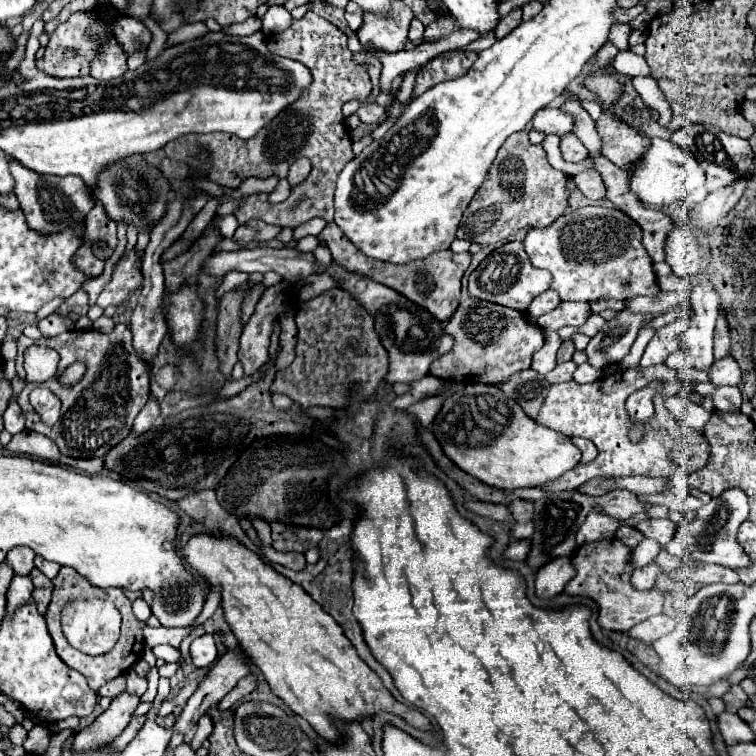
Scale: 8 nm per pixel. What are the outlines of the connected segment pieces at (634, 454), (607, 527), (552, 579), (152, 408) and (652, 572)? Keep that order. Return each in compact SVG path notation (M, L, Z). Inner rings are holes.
M656 364L652 368L646 370L626 370L626 372L616 372L612 376L602 376L600 380L592 382L592 384L578 384L574 380L564 382L564 384L554 384L550 386L540 414L536 418L538 424L558 430L562 434L566 434L568 438L572 436L582 436L588 438L596 444L598 448L598 456L590 462L590 464L578 464L572 470L568 470L566 474L562 474L560 478L542 484L540 488L544 488L546 492L562 492L571 491L578 486L582 486L586 480L594 478L594 476L610 476L610 478L620 478L620 476L654 476L654 478L664 478L668 474L672 474L674 464L670 460L670 450L674 446L674 430L676 430L676 420L670 418L670 414L664 414L664 406L662 404L662 396L666 396L666 390L680 390L682 386L676 382L676 372L666 368L664 364ZM650 382L662 382L662 390L656 394L656 416L652 418L652 422L648 424L648 432L644 436L642 442L632 444L628 440L628 416L624 410L624 402L626 398L636 392L646 388Z
M592 514L590 518L586 518L582 528L578 530L576 542L578 546L582 546L586 542L594 542L600 538L612 538L616 530L618 530L618 522L614 522L612 518L602 516L602 514Z
M556 558L536 572L536 596L554 598L564 590L568 580L574 576L570 558Z
M150 394L144 410L136 416L136 422L134 422L134 434L144 434L148 432L156 422L158 422L158 416L160 416L160 406L158 406L158 400Z
M648 564L648 566L642 568L642 570L634 570L630 582L632 582L632 586L636 586L638 590L648 590L648 588L652 588L652 584L654 584L658 572L660 572L658 566Z

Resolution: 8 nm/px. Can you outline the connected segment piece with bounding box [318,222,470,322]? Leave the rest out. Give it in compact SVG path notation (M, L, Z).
M336 222L326 224L326 228L318 234L318 240L324 242L332 254L334 264L338 264L340 268L352 272L352 274L362 274L374 282L380 282L392 290L396 290L398 294L402 294L404 298L408 298L410 302L424 306L424 310L428 310L436 320L446 322L454 310L458 308L458 300L460 300L460 278L466 272L466 268L470 266L470 254L462 252L462 254L454 254L450 250L440 250L436 254L430 254L424 260L416 260L416 262L408 262L408 264L390 264L390 262L380 262L374 258L368 258L366 254L362 254L344 234L342 230L336 226Z

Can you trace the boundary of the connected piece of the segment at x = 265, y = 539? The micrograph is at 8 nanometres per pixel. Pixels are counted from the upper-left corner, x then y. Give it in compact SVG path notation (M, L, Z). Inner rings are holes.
M254 518L252 524L254 524L254 528L258 532L258 538L262 540L262 544L264 546L270 546L272 544L272 538L270 538L270 526L268 526L268 522L264 518Z

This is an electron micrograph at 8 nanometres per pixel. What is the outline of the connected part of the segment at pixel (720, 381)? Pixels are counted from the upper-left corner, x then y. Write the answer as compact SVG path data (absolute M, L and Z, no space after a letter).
M734 356L716 360L710 368L710 384L714 386L738 386L738 382L742 380L742 372L738 362L734 360Z

